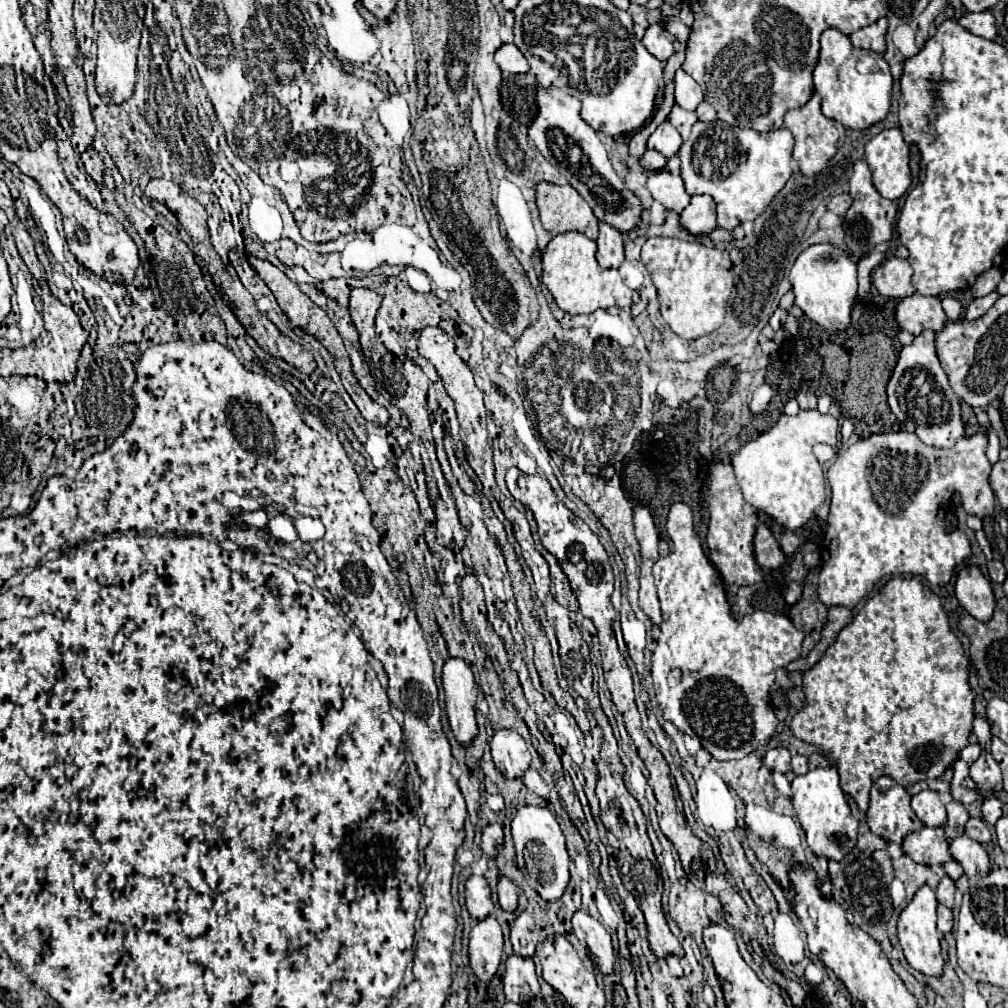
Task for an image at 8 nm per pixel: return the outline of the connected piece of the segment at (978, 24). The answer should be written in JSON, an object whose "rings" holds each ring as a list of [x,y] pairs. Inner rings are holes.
{"rings":[[[985,10],[985,12],[979,12],[979,14],[963,14],[959,18],[959,24],[963,28],[967,28],[969,32],[981,36],[981,38],[987,38],[987,40],[995,40],[997,38],[997,26],[995,26],[995,16]]]}

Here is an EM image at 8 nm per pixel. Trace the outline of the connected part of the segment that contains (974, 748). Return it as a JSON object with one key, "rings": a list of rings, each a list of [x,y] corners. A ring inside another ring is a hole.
{"rings":[[[969,744],[967,748],[961,750],[961,760],[965,760],[971,766],[979,758],[979,754],[981,754],[981,746],[979,744]]]}

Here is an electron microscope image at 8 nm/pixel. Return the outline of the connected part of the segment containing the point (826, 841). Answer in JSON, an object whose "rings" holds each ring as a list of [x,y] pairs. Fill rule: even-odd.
{"rings":[[[833,766],[813,768],[803,776],[795,776],[791,800],[795,806],[797,818],[805,830],[809,848],[817,856],[825,856],[829,860],[841,860],[857,844],[859,822],[851,814],[851,808],[839,786],[839,774]]]}

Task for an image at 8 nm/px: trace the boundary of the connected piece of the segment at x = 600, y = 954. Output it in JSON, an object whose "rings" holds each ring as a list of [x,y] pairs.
{"rings":[[[577,910],[573,914],[573,932],[575,936],[583,936],[589,954],[593,956],[593,964],[603,972],[603,974],[611,974],[613,972],[613,962],[615,962],[615,954],[613,954],[613,944],[611,944],[611,936],[607,934],[607,930],[601,926],[599,920],[595,920],[591,914]]]}

